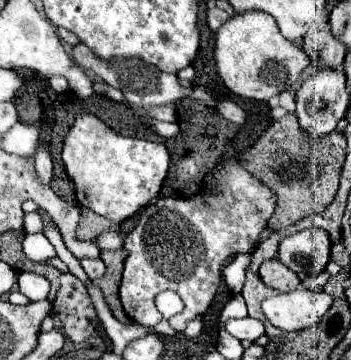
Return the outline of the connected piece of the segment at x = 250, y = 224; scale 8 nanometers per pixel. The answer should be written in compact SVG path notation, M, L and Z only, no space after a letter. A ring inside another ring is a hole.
M234 158L222 160L216 168L212 168L208 172L208 176L212 178L212 192L194 194L190 198L158 198L158 200L154 200L152 204L148 204L142 210L136 228L124 240L124 248L128 250L128 258L124 262L120 300L122 300L126 314L142 326L154 328L160 320L164 320L164 316L158 312L158 308L154 304L154 298L164 290L174 290L184 302L184 310L180 314L168 318L168 324L176 332L182 332L190 320L194 320L196 316L202 316L210 308L210 304L220 288L222 266L226 264L226 260L232 254L252 252L258 238L260 238L260 232L266 228L270 216L274 214L276 196L272 194L272 190L266 184L262 184L258 178L248 174L248 170L244 170L238 164L238 160L234 160Z

